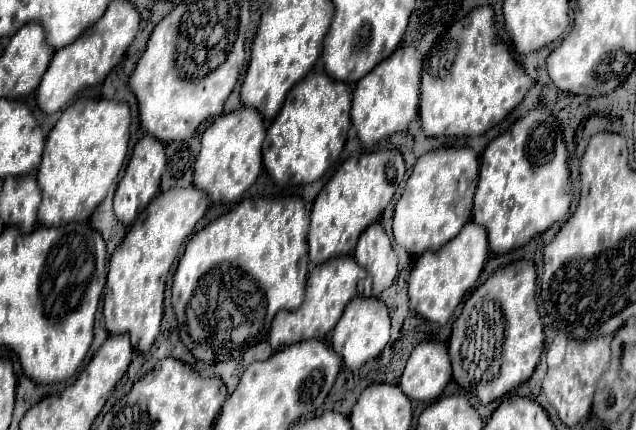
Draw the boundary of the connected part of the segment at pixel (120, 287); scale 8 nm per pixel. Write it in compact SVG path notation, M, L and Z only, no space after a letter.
M196 186L172 188L164 194L158 194L148 204L148 210L144 210L144 214L140 214L140 218L130 226L122 244L110 258L110 272L104 292L104 322L110 334L128 332L134 350L142 354L152 348L160 332L166 276L182 244L194 232L196 222L206 214L208 206L208 194Z

